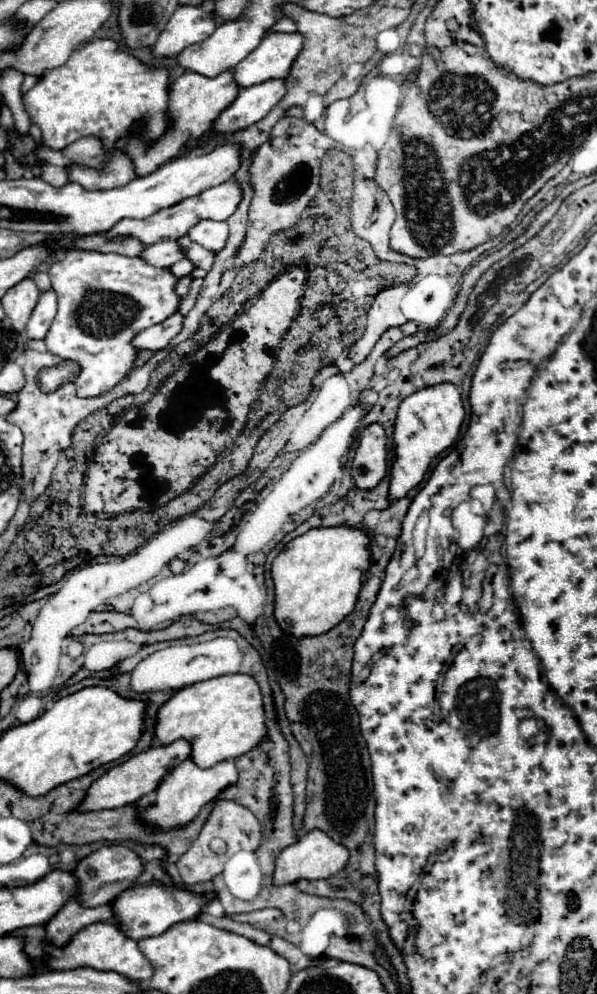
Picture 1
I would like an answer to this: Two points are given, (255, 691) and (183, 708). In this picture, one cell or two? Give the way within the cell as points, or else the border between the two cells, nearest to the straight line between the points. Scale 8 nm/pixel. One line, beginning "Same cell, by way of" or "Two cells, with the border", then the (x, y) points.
Same cell, by way of (219, 691)

